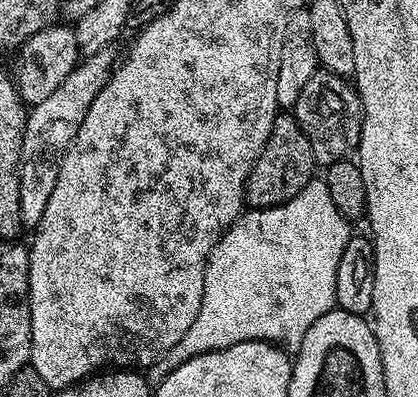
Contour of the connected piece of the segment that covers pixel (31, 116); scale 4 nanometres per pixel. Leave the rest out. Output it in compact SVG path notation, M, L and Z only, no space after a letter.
M106 46L86 55L71 70L71 74L63 78L59 90L51 93L51 98L43 98L43 102L28 109L23 130L21 163L17 165L21 223L26 229L36 229L37 223L43 218L43 210L47 210L51 190L55 190L55 178L59 178L61 159L65 157L65 151L75 138L91 102L95 100L95 94L99 94L114 70L115 56L113 60L112 51L112 47Z

